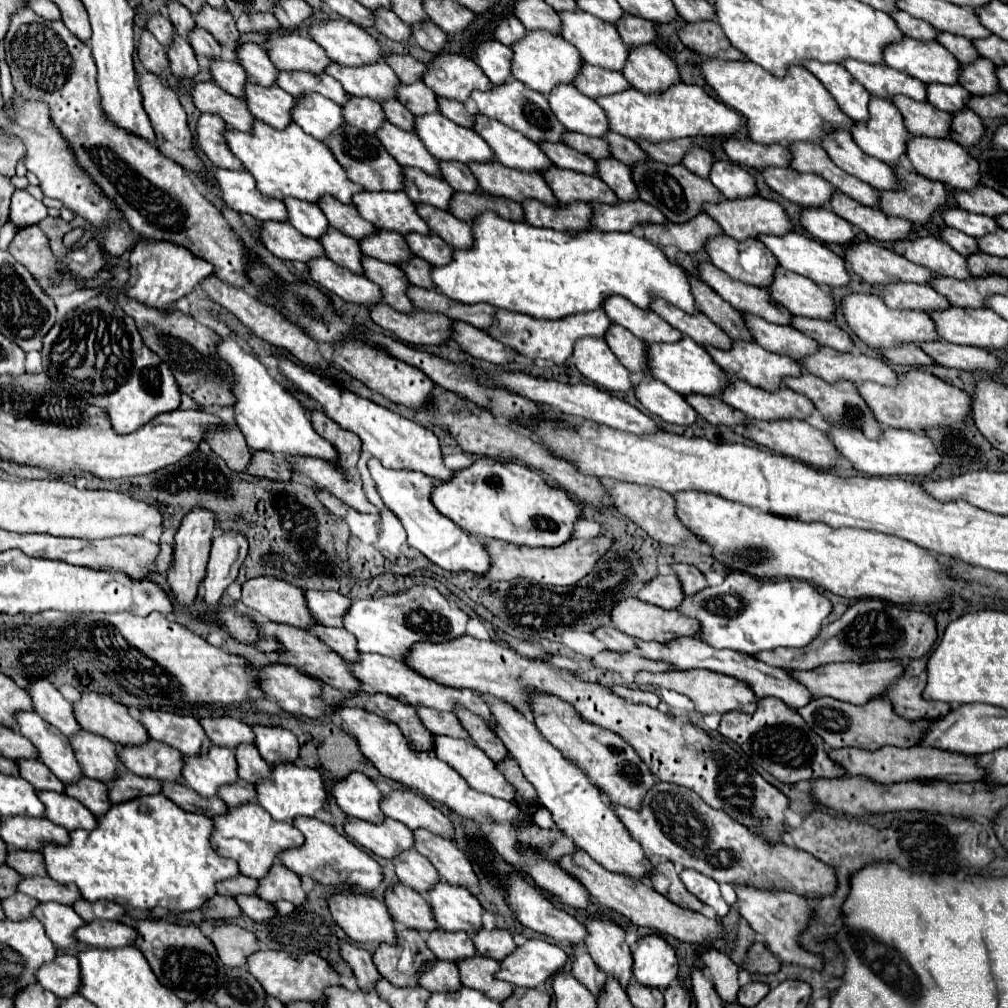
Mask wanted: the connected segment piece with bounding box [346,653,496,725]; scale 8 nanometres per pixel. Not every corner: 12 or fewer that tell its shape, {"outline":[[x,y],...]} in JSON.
{"outline":[[360,653],[346,665],[366,693],[496,717],[472,689],[436,683],[402,659]]}

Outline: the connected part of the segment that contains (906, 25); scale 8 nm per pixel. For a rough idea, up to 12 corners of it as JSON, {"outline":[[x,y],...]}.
{"outline":[[904,11],[892,13],[904,35],[934,41],[936,31],[926,21]]}

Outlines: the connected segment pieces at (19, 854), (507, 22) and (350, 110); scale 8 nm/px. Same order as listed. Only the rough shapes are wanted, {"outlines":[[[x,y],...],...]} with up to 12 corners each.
{"outlines":[[[10,849],[6,865],[22,877],[46,875],[40,851]],[[516,17],[500,19],[494,37],[500,43],[516,43],[524,25]],[[352,97],[342,105],[346,123],[374,135],[386,121],[378,101]]]}

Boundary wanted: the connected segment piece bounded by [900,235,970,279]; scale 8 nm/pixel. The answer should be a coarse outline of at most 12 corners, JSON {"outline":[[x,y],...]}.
{"outline":[[936,237],[908,239],[900,255],[936,275],[968,279],[964,255]]}

